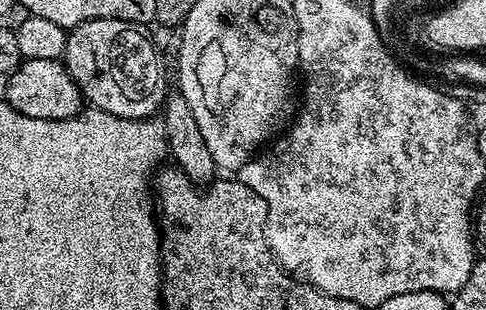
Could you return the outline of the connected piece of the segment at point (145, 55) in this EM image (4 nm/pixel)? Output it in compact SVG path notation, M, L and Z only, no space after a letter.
M96 17L84 21L68 30L65 38L63 64L66 71L75 79L82 98L92 108L102 109L116 117L143 121L154 116L162 108L167 96L165 89L165 69L157 49L140 33L138 26L131 21L121 21L117 17Z

